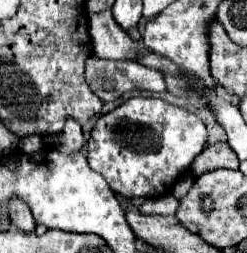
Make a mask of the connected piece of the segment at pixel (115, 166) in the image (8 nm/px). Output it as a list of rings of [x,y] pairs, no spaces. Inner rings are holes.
[[[131,97],[123,101],[117,109],[107,115],[101,115],[93,129],[91,139],[87,141],[87,161],[93,171],[101,173],[107,185],[125,199],[135,197],[163,197],[171,193],[175,181],[179,181],[191,167],[197,155],[201,155],[207,143],[207,127],[205,123],[183,107],[175,107],[157,97]]]

